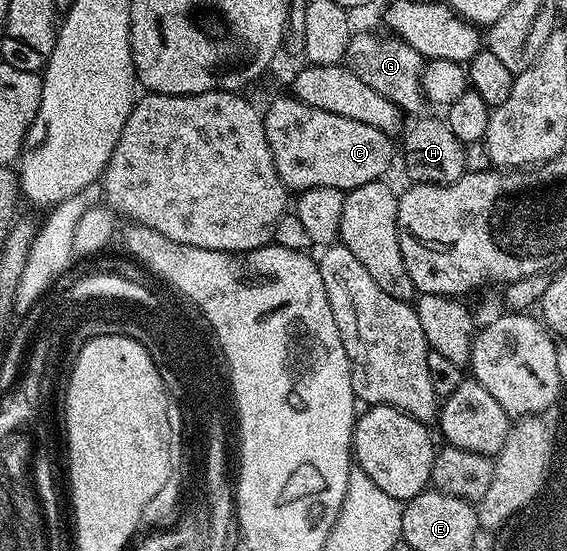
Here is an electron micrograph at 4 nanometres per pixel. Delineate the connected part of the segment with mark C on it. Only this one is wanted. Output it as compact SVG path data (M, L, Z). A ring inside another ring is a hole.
M294 97L288 99L275 99L263 111L263 124L265 125L265 137L269 141L269 149L273 153L273 165L277 169L277 173L281 177L281 181L287 187L288 192L298 193L308 191L314 187L328 187L329 189L337 189L344 193L357 189L361 185L369 185L370 183L382 180L383 175L391 167L391 158L396 158L397 147L393 142L392 136L387 135L381 129L375 129L373 125L367 125L365 121L353 121L353 117L341 117L337 113L325 113L325 109L313 109L309 105L305 105L301 100Z

